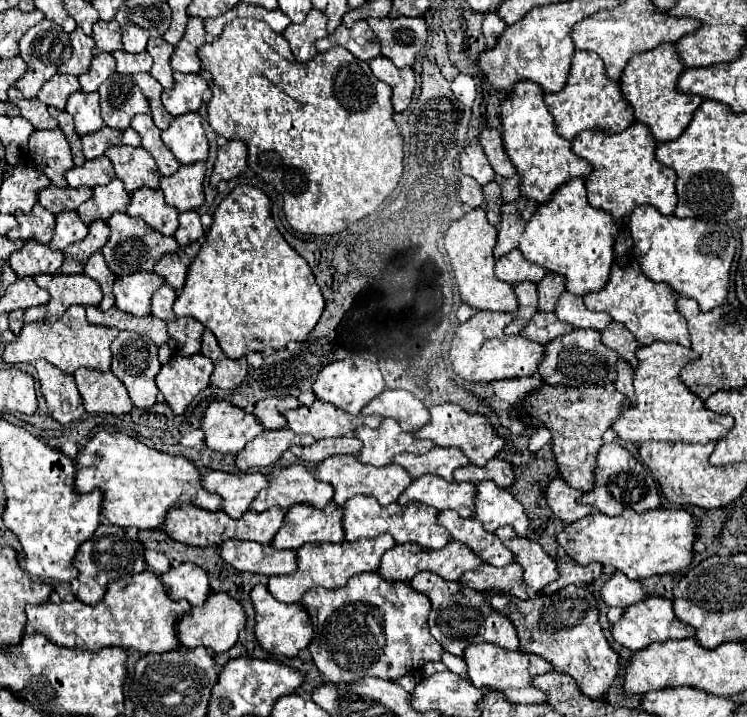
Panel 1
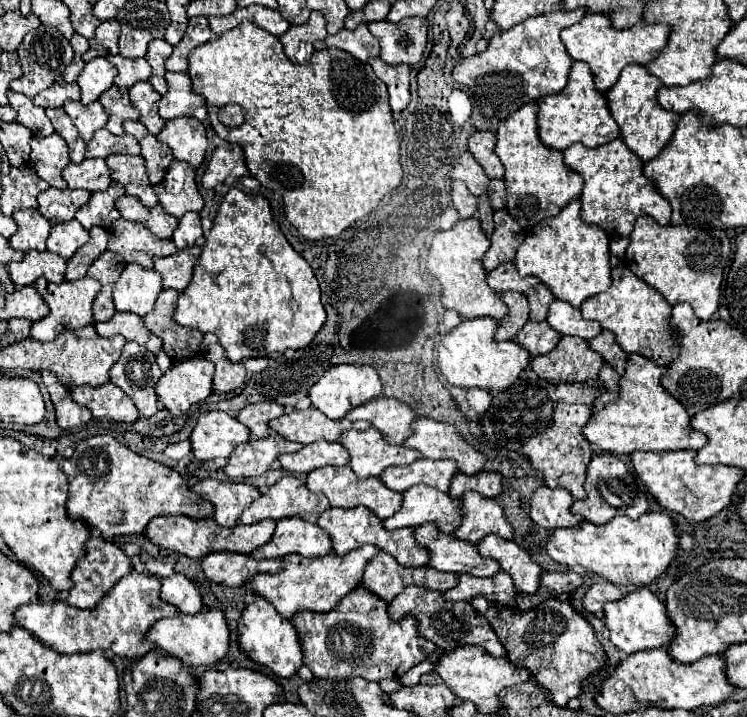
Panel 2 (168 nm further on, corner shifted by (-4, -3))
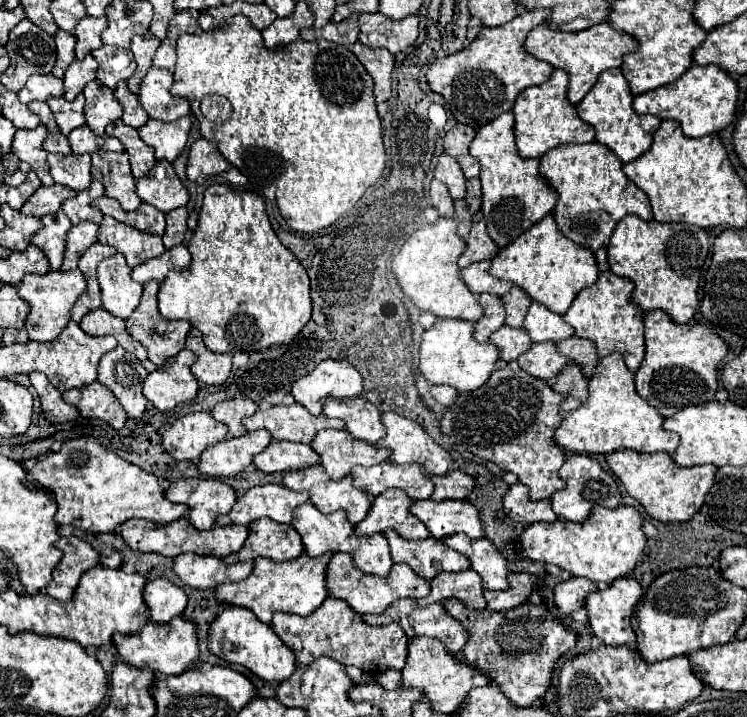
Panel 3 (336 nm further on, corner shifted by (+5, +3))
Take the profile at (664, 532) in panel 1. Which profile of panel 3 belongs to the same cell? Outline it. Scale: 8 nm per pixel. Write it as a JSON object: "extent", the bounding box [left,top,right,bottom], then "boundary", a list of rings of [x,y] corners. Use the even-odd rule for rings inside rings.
{"extent":[520,505,646,585],"boundary":[[[620,505],[616,509],[594,507],[582,523],[568,523],[562,519],[554,523],[532,523],[520,535],[520,543],[532,561],[558,565],[574,577],[586,577],[596,585],[610,585],[614,579],[634,569],[646,547],[646,537],[642,533],[642,515],[638,509]]]}

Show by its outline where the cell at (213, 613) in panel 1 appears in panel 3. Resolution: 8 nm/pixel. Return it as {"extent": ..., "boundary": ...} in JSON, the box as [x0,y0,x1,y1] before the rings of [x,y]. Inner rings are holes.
{"extent":[112,617,198,675],"boundary":[[[176,617],[174,621],[166,623],[166,625],[150,625],[146,623],[138,633],[132,635],[122,635],[122,633],[114,633],[112,643],[116,647],[118,657],[136,667],[136,669],[144,669],[148,667],[154,673],[162,673],[162,675],[178,675],[184,673],[186,669],[190,669],[196,659],[198,659],[198,639],[196,639],[196,631],[194,631],[194,623],[186,621],[184,617]]]}

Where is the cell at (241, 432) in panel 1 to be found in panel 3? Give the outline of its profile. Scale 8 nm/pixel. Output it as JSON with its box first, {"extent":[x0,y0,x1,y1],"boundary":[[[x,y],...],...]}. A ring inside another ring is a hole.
{"extent":[160,413,226,461],"boundary":[[[190,413],[176,419],[160,443],[176,461],[194,461],[222,439],[226,439],[226,427],[216,423],[210,413]]]}

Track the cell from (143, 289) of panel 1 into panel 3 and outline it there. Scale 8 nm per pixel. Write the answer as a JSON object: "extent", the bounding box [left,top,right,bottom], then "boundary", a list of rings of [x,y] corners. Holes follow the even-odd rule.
{"extent":[98,253,142,319],"boundary":[[[120,253],[104,259],[98,265],[98,281],[104,309],[120,319],[128,319],[138,307],[142,285],[132,281],[130,267]]]}

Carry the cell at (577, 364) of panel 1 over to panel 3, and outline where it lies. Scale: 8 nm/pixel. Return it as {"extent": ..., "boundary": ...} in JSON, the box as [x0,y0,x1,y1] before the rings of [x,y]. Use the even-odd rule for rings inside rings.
{"extent":[516,343,566,381],"boundary":[[[554,343],[532,345],[516,361],[518,361],[520,369],[524,369],[526,373],[530,373],[532,377],[538,377],[542,381],[548,381],[550,377],[558,375],[566,367],[566,361],[562,361],[562,357],[558,357],[558,349],[554,349]]]}

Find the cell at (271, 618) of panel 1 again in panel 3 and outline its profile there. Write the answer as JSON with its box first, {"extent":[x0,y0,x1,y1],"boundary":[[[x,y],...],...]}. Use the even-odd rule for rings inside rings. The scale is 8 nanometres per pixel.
{"extent":[208,607,296,683],"boundary":[[[224,607],[224,611],[210,623],[208,651],[228,663],[244,665],[256,677],[268,683],[280,683],[296,669],[294,653],[286,649],[284,641],[272,631],[272,627],[258,621],[248,609],[242,607]]]}

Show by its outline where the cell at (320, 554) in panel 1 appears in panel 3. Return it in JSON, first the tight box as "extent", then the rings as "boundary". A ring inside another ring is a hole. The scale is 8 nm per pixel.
{"extent":[214,553,332,623],"boundary":[[[332,553],[314,557],[314,559],[300,555],[294,561],[286,561],[286,563],[278,565],[274,561],[266,561],[264,557],[260,557],[258,561],[254,561],[254,569],[246,581],[218,585],[214,589],[214,597],[218,603],[250,609],[262,623],[270,623],[270,619],[276,611],[306,617],[306,615],[314,613],[314,609],[328,595],[326,593],[326,565],[330,563],[330,559],[332,559]]]}

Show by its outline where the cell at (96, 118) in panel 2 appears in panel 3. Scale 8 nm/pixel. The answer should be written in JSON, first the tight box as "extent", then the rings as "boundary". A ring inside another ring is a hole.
{"extent":[46,95,86,135],"boundary":[[[78,95],[74,101],[66,101],[64,97],[50,97],[46,101],[54,113],[54,119],[56,119],[56,125],[60,127],[60,131],[64,135],[68,135],[72,129],[80,127],[86,123],[84,119],[84,97]]]}

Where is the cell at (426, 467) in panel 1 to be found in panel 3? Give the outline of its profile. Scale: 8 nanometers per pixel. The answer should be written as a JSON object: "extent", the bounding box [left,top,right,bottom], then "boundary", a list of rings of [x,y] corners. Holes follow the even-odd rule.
{"extent":[350,461,434,499],"boundary":[[[388,461],[372,465],[372,467],[352,467],[350,471],[354,487],[376,497],[386,489],[402,489],[410,499],[428,499],[432,495],[434,485],[422,473],[418,465],[390,465]]]}

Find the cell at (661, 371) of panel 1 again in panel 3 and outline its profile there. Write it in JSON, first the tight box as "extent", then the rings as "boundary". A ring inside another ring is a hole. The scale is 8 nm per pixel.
{"extent":[552,353,678,455],"boundary":[[[618,353],[606,355],[598,361],[588,383],[588,399],[582,401],[582,409],[574,409],[562,417],[552,441],[560,449],[588,455],[608,455],[616,449],[634,449],[638,453],[674,453],[678,447],[678,435],[662,429],[662,415],[636,397],[634,373],[626,369]]]}

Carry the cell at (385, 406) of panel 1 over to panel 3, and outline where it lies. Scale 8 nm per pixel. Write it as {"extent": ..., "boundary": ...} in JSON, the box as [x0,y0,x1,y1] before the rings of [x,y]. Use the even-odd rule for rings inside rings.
{"extent":[322,397,386,443],"boundary":[[[352,397],[350,401],[326,401],[322,409],[324,417],[336,417],[346,423],[346,431],[364,443],[376,443],[386,435],[386,429],[382,429],[380,421],[380,409],[370,405],[364,397]]]}

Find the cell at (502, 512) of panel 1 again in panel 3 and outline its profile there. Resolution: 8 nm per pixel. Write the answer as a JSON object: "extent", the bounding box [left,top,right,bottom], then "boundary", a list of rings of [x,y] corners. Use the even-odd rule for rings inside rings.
{"extent":[410,501,484,539],"boundary":[[[414,501],[410,513],[426,525],[434,539],[448,537],[450,533],[466,533],[470,539],[484,537],[478,509],[468,501]]]}

